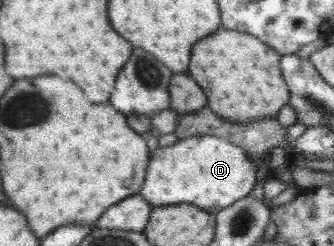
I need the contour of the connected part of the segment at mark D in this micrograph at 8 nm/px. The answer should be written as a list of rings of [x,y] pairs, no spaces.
[[[192,136],[151,153],[139,194],[153,206],[187,202],[207,212],[217,212],[245,198],[254,189],[255,172],[256,166],[248,154],[230,141],[218,136]]]

